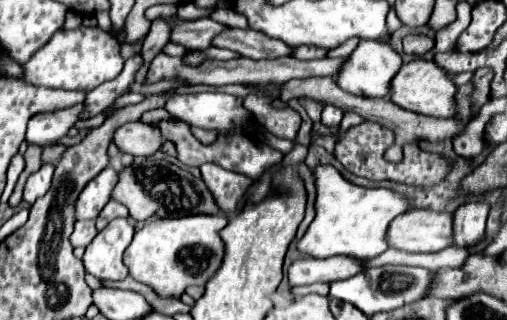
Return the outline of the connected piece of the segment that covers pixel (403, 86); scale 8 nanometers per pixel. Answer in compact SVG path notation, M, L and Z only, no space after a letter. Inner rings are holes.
M414 59L410 63L404 63L400 67L400 73L392 79L392 97L390 101L400 105L402 109L420 113L420 115L432 115L432 117L452 117L454 115L454 83L446 77L444 69L438 67L434 61L426 59Z

